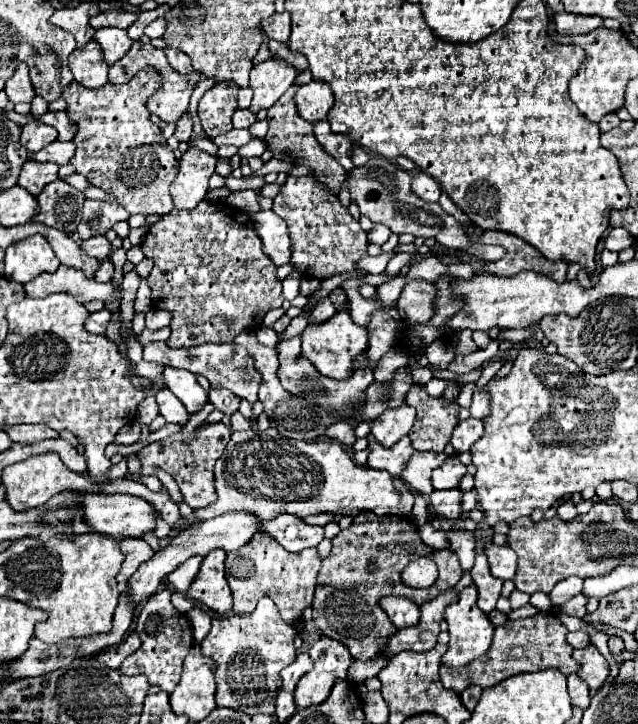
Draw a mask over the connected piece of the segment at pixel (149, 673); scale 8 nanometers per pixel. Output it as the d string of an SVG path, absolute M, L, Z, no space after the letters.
M162 589L154 595L150 595L148 601L140 607L140 613L136 619L136 631L140 633L142 647L134 655L124 659L120 671L124 675L144 675L150 681L150 685L158 685L162 691L172 693L180 681L182 663L184 663L184 657L188 655L190 647L194 645L194 637L192 637L192 629L190 629L186 615L182 615L170 603L168 589Z

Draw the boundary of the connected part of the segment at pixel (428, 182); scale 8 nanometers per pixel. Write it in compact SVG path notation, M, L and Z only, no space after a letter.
M416 173L414 175L414 179L412 179L412 191L420 199L424 199L424 201L438 201L438 197L440 197L438 183L430 175L426 175L426 173Z

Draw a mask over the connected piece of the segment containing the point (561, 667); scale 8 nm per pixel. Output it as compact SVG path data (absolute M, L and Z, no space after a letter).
M536 613L534 617L528 617L528 619L506 621L504 625L496 627L492 647L490 651L486 651L486 655L458 669L442 665L440 667L442 685L446 689L452 689L454 693L462 693L470 685L480 685L486 689L518 673L534 673L542 669L558 669L564 675L578 673L578 663L574 663L572 659L574 649L566 643L566 633L568 629L562 625L560 619L556 619L554 613Z

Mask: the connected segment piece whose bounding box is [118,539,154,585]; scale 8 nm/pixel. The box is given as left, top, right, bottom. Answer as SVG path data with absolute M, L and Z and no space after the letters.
M122 539L120 549L126 559L118 573L118 583L124 585L134 575L134 571L140 567L140 563L144 563L146 559L154 555L154 551L150 549L150 545L144 543L144 539Z

